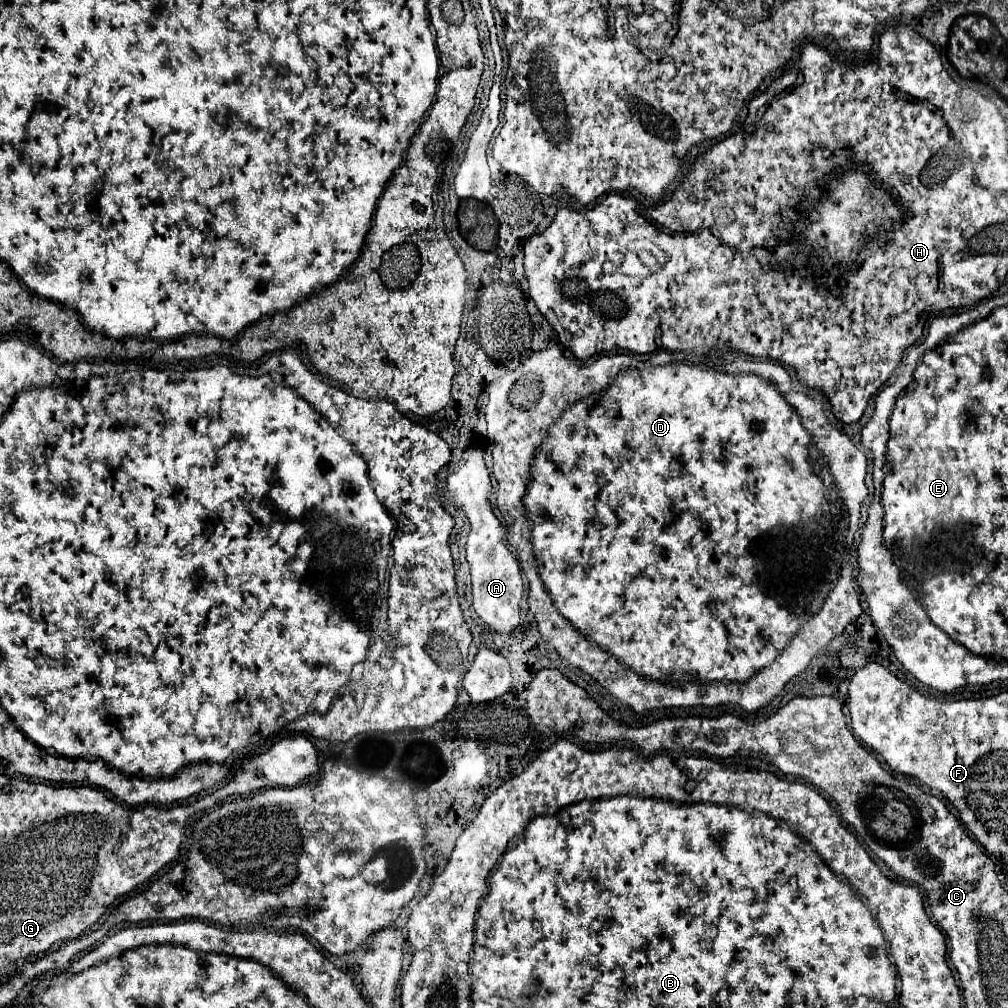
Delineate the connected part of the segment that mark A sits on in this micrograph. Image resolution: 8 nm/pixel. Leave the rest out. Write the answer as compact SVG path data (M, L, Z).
M482 455L466 461L458 467L448 479L448 493L452 501L466 513L470 521L470 535L466 543L466 559L470 563L470 577L472 577L472 607L482 623L486 623L496 633L512 633L514 627L520 623L520 599L524 593L522 571L516 557L506 551L496 551L496 543L500 541L500 521L490 509L488 495L490 495L490 475L484 465Z

